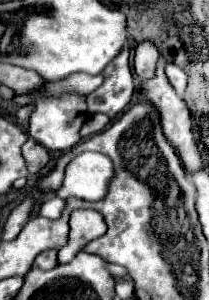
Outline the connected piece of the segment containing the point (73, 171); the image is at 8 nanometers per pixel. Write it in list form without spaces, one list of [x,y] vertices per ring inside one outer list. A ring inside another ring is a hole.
[[[83,152],[67,165],[62,186],[56,191],[56,195],[63,200],[79,198],[79,200],[87,200],[87,202],[97,202],[97,200],[105,198],[113,176],[115,176],[115,168],[107,156],[103,156],[99,152]]]

